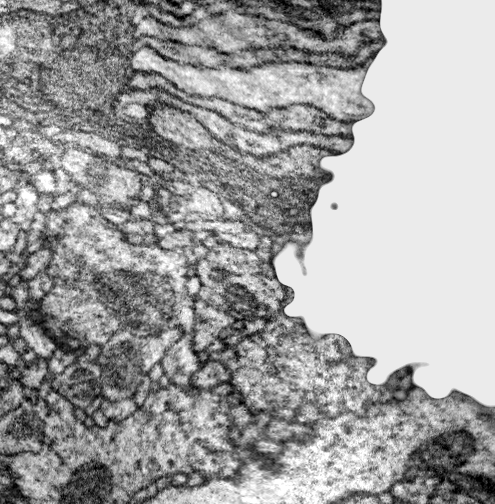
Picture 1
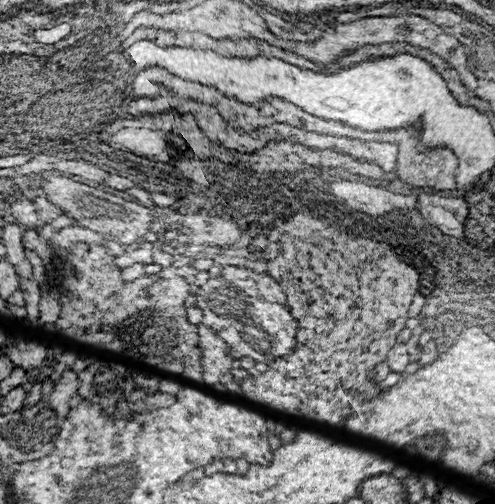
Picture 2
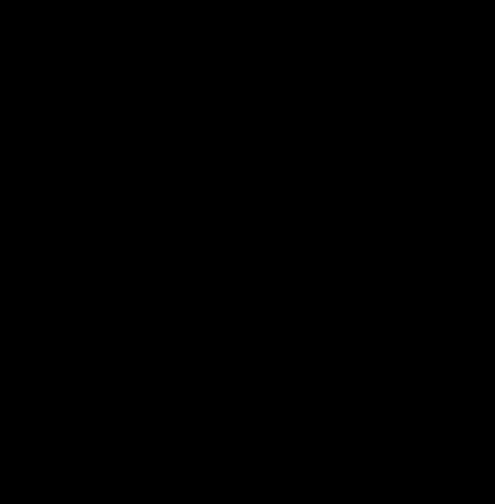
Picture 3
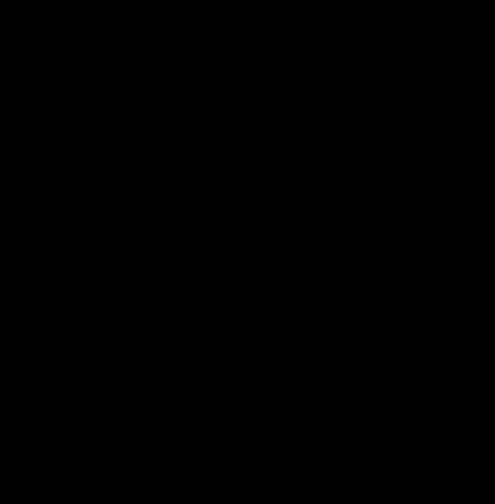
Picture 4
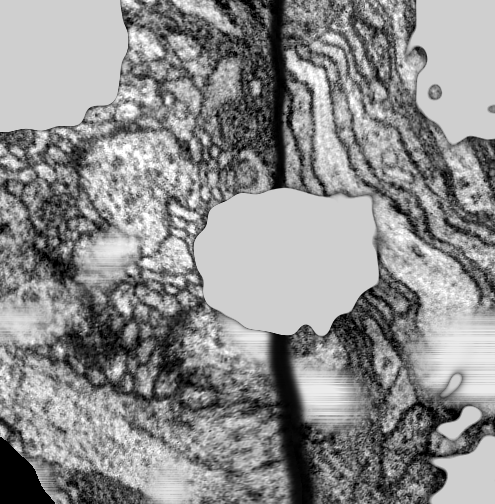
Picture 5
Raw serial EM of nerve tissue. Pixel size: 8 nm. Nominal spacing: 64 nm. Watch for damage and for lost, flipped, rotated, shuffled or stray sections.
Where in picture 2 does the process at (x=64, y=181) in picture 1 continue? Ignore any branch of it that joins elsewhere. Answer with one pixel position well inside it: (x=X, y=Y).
(x=46, y=210)

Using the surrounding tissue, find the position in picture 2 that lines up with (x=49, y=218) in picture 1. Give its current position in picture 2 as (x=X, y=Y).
(x=42, y=256)

